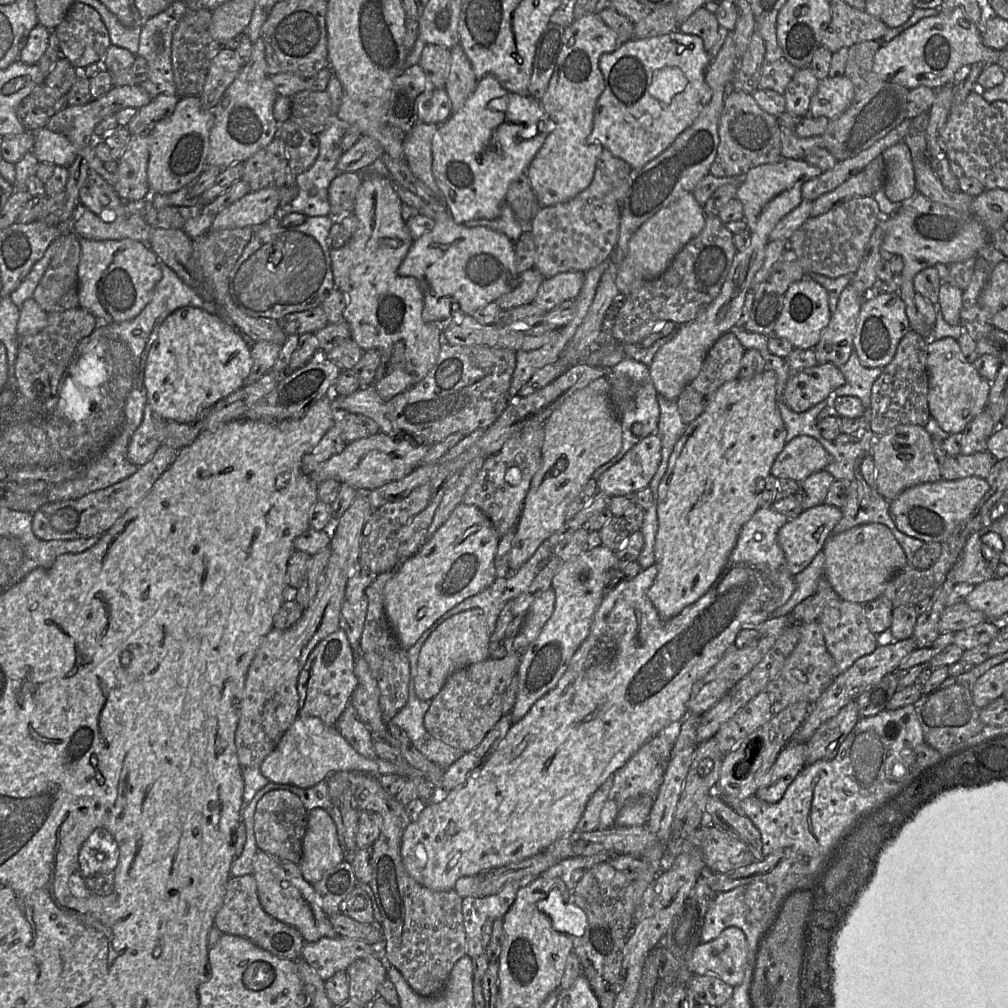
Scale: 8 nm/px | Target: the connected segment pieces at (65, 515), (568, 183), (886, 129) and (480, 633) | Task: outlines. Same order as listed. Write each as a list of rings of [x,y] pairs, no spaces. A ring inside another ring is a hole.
[[[162,444],[152,458],[138,467],[137,471],[107,488],[97,490],[80,498],[49,503],[33,513],[32,529],[39,539],[72,540],[103,535],[125,512],[135,506],[151,490],[154,483],[168,469],[178,450]]]
[[[598,12],[574,19],[565,28],[554,72],[546,92],[540,99],[555,127],[526,169],[540,207],[556,205],[574,198],[586,189],[593,179],[597,159],[603,150],[600,143],[587,142],[593,128],[595,106],[604,90],[599,58],[604,53],[615,51],[619,44],[616,33],[602,21]]]
[[[863,41],[849,47],[844,75],[854,86],[854,98],[847,110],[829,121],[822,134],[823,147],[838,161],[857,156],[886,136],[905,118],[909,89],[882,79],[873,71],[873,60],[881,41]]]
[[[468,609],[447,618],[428,636],[420,649],[414,682],[417,697],[421,700],[432,700],[451,673],[483,661],[490,655],[490,634],[482,609]]]

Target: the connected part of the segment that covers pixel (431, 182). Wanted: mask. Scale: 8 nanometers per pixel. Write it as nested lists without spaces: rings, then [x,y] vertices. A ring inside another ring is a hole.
[[[418,121],[402,141],[405,159],[413,172],[437,195],[442,195],[432,171],[432,138],[439,125]]]

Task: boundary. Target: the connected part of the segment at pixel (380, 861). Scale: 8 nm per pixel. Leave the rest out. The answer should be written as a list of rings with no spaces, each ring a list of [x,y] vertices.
[[[338,771],[326,780],[329,795],[337,807],[347,805],[358,811],[371,810],[382,817],[379,837],[372,844],[372,877],[369,885],[381,914],[383,958],[387,966],[393,966],[401,973],[417,994],[423,997],[438,996],[461,957],[468,955],[474,958],[485,952],[494,920],[504,917],[518,889],[537,876],[508,882],[497,893],[485,897],[462,899],[454,889],[430,890],[416,882],[403,864],[401,841],[410,818],[405,806],[383,790],[378,777],[360,771]]]

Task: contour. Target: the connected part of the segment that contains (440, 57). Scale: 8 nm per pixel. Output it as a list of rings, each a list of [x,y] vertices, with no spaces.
[[[426,43],[424,45],[419,64],[435,88],[445,88],[450,60],[450,49],[435,43]]]

